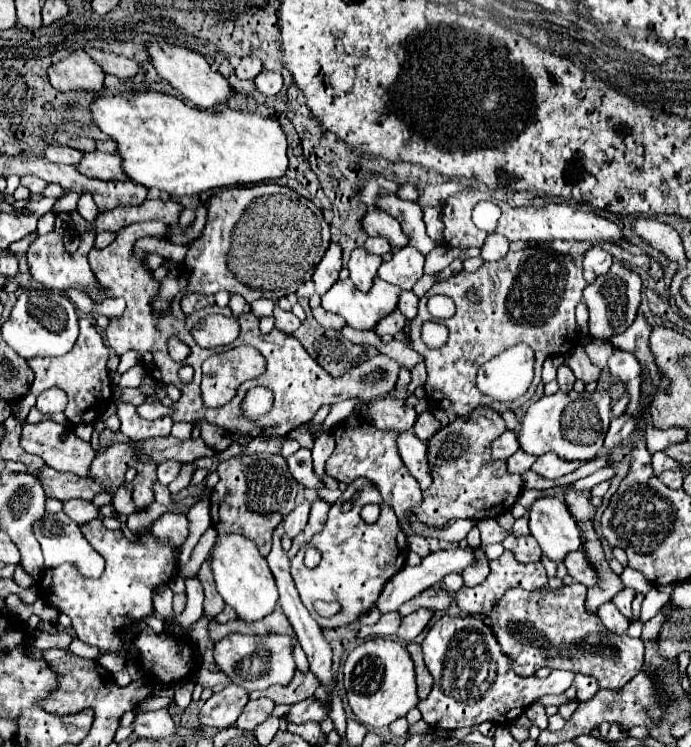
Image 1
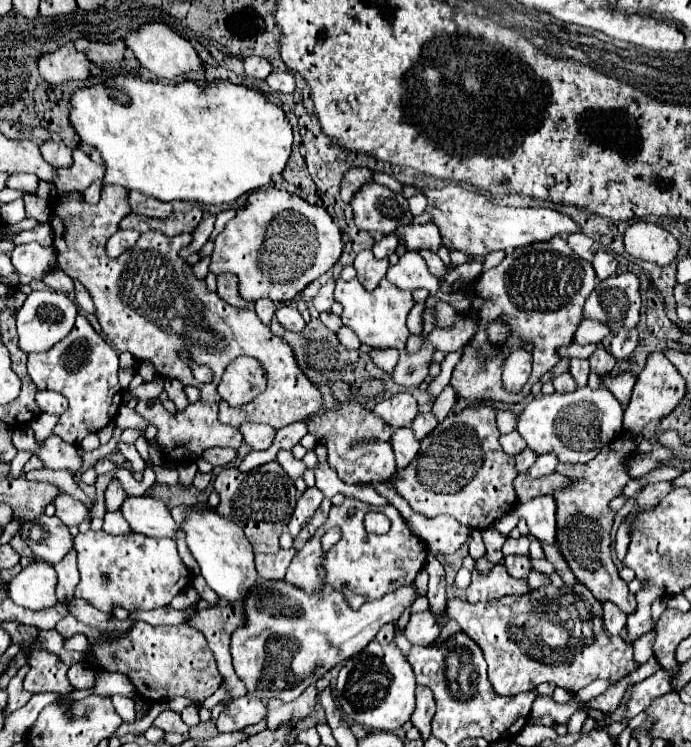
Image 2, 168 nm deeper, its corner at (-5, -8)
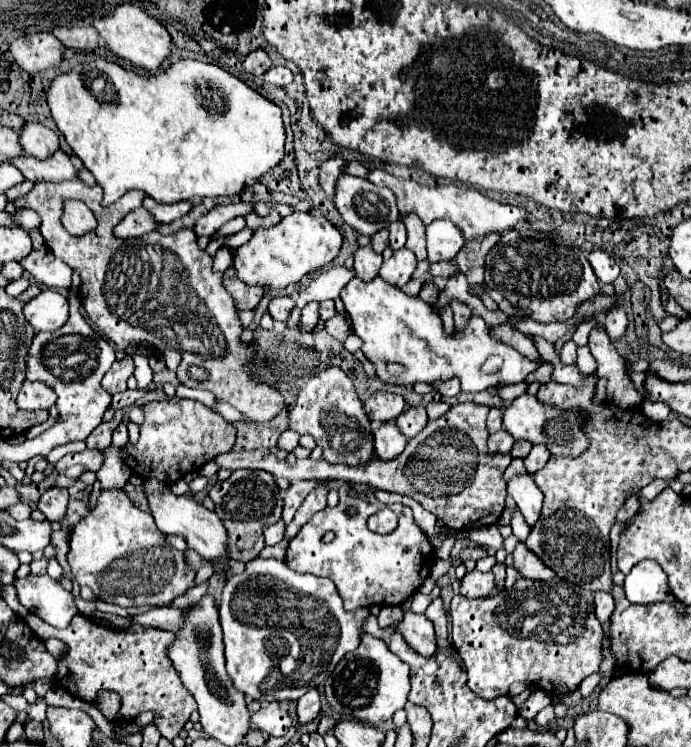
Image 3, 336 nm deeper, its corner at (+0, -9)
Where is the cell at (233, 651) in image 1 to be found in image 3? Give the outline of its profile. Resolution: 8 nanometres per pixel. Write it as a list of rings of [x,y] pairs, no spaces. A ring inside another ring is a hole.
[[[253,559],[241,575],[227,579],[219,603],[227,673],[233,679],[235,689],[245,693],[249,699],[259,701],[291,701],[315,689],[345,653],[359,647],[363,625],[371,617],[371,607],[359,607],[355,611],[343,609],[343,599],[335,589],[335,583],[327,577],[301,575],[291,571],[283,561],[277,559]]]

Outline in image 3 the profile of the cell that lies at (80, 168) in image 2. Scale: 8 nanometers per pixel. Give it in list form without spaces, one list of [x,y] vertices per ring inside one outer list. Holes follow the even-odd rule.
[[[61,149],[41,161],[35,157],[19,157],[13,161],[13,165],[25,175],[25,179],[39,183],[39,181],[49,181],[49,183],[59,183],[59,181],[69,181],[69,179],[79,179],[79,171],[73,167],[71,159],[67,153],[63,153]]]

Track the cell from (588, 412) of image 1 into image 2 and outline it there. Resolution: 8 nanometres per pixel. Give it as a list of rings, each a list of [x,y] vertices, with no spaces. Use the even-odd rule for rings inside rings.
[[[578,388],[570,394],[540,394],[518,416],[518,434],[526,440],[528,448],[538,454],[554,452],[560,462],[584,464],[596,458],[604,444],[622,432],[622,406],[606,388]]]

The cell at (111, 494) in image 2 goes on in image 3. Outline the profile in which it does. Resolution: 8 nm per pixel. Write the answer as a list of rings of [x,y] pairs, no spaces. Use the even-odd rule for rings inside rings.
[[[103,489],[99,493],[97,507],[71,531],[67,561],[81,587],[91,587],[101,601],[119,607],[163,607],[195,585],[195,571],[187,567],[183,553],[165,543],[151,513],[139,509],[125,489]],[[119,591],[131,591],[131,597]]]

